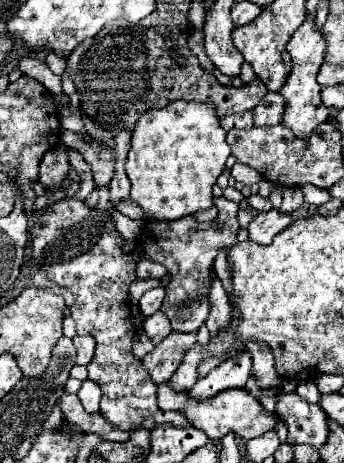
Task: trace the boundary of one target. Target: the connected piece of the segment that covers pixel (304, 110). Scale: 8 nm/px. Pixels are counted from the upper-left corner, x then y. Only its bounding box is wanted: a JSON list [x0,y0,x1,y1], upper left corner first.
[280,16,328,138]

